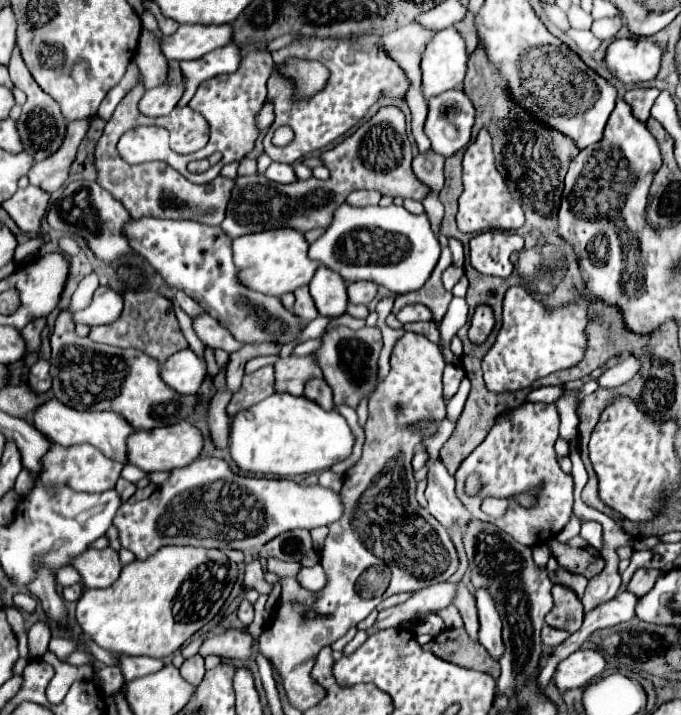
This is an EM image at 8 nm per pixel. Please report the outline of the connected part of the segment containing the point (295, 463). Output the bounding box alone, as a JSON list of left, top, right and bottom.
[229,393,353,477]

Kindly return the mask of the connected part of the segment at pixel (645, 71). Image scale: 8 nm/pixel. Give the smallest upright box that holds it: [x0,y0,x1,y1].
[605,37,661,83]

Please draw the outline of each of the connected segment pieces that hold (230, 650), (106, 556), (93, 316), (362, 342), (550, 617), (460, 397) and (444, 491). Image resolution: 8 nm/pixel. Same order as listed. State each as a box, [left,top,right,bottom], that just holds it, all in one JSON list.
[[199,629,255,661],[73,547,121,589],[73,287,123,327],[315,327,383,409],[545,585,583,633],[447,376,471,419],[425,459,473,529]]

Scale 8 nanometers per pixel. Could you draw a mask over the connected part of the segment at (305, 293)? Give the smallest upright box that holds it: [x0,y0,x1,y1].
[293,285,319,323]

